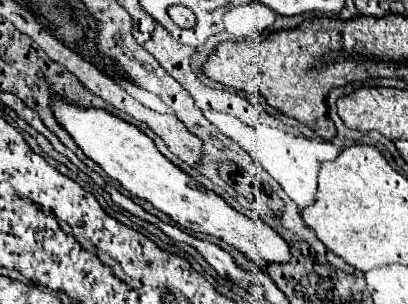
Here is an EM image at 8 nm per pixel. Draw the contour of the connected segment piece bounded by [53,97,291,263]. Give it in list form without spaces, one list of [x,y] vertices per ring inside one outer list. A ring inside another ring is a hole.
[[[59,97],[53,99],[53,113],[55,119],[67,129],[67,133],[79,145],[79,149],[97,165],[101,165],[111,179],[119,181],[131,195],[141,197],[151,205],[155,205],[159,211],[167,213],[181,227],[215,235],[255,263],[259,261],[289,263],[291,249],[277,231],[273,231],[269,225],[257,219],[241,215],[239,211],[229,207],[223,197],[205,189],[177,165],[167,161],[157,151],[155,143],[135,125],[107,113],[105,109],[73,107]]]

